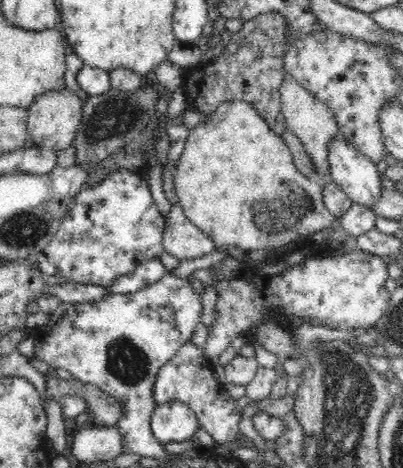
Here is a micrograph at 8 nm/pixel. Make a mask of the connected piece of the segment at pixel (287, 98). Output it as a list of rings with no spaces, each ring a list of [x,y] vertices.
[[[286,76],[280,84],[281,112],[286,118],[287,129],[292,131],[304,145],[306,152],[312,159],[315,172],[320,176],[330,174],[328,161],[328,146],[332,138],[340,132],[333,112],[327,104],[320,102],[316,95],[312,95],[293,76]]]

